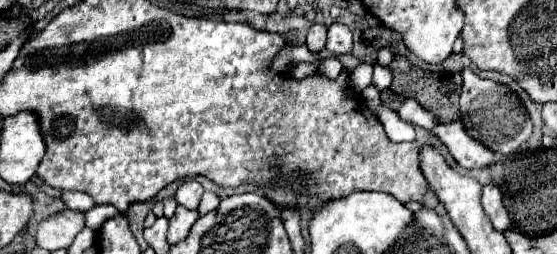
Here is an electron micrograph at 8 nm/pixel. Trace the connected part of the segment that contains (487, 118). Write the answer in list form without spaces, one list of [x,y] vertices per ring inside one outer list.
[[[465,68],[463,70],[463,92],[461,92],[461,120],[467,128],[467,132],[483,142],[487,148],[501,152],[501,154],[511,154],[515,152],[521,144],[525,144],[531,134],[533,134],[533,124],[531,118],[521,104],[519,96],[507,88],[501,86],[493,80],[483,80],[479,78],[473,70]]]

